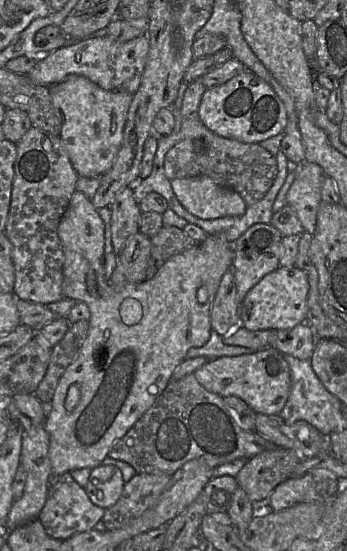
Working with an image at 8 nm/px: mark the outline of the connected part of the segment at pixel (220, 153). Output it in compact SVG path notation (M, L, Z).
M201 79L187 85L181 107L180 139L165 155L165 175L169 180L210 177L219 186L238 193L246 205L251 206L263 199L272 187L278 173L276 157L259 143L243 143L221 137L205 127L199 117L205 90Z

